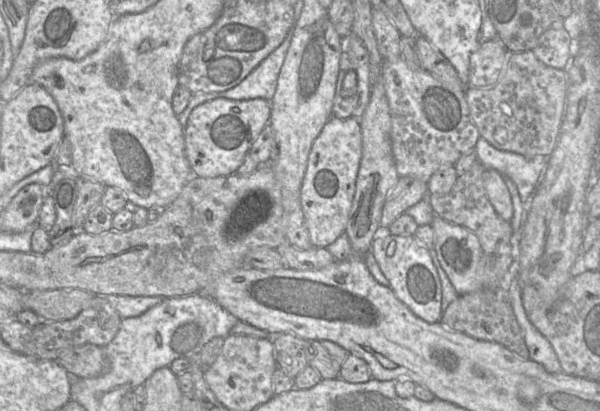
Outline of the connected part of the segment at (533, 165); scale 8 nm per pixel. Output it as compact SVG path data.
M481 136L474 149L477 159L485 168L495 169L515 183L522 204L526 202L540 173L546 170L549 162L549 156L545 155L528 158L515 152L498 150Z

